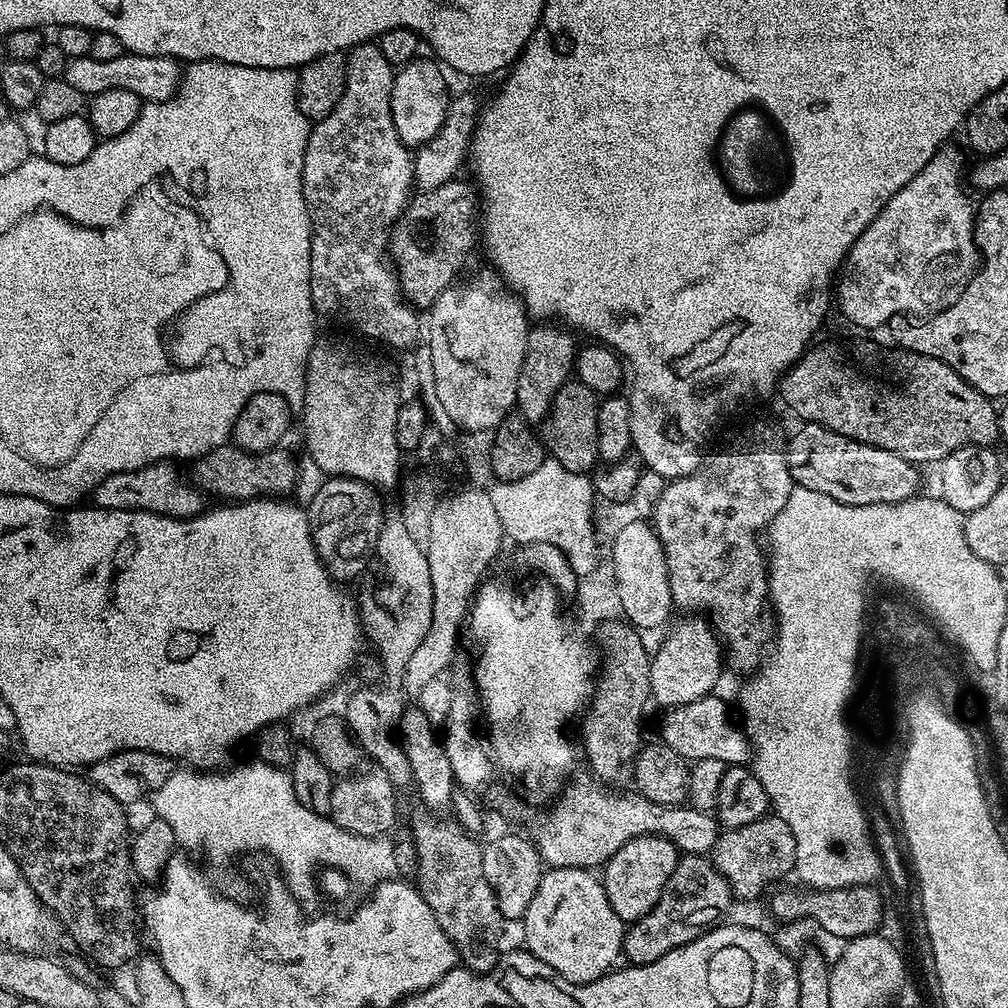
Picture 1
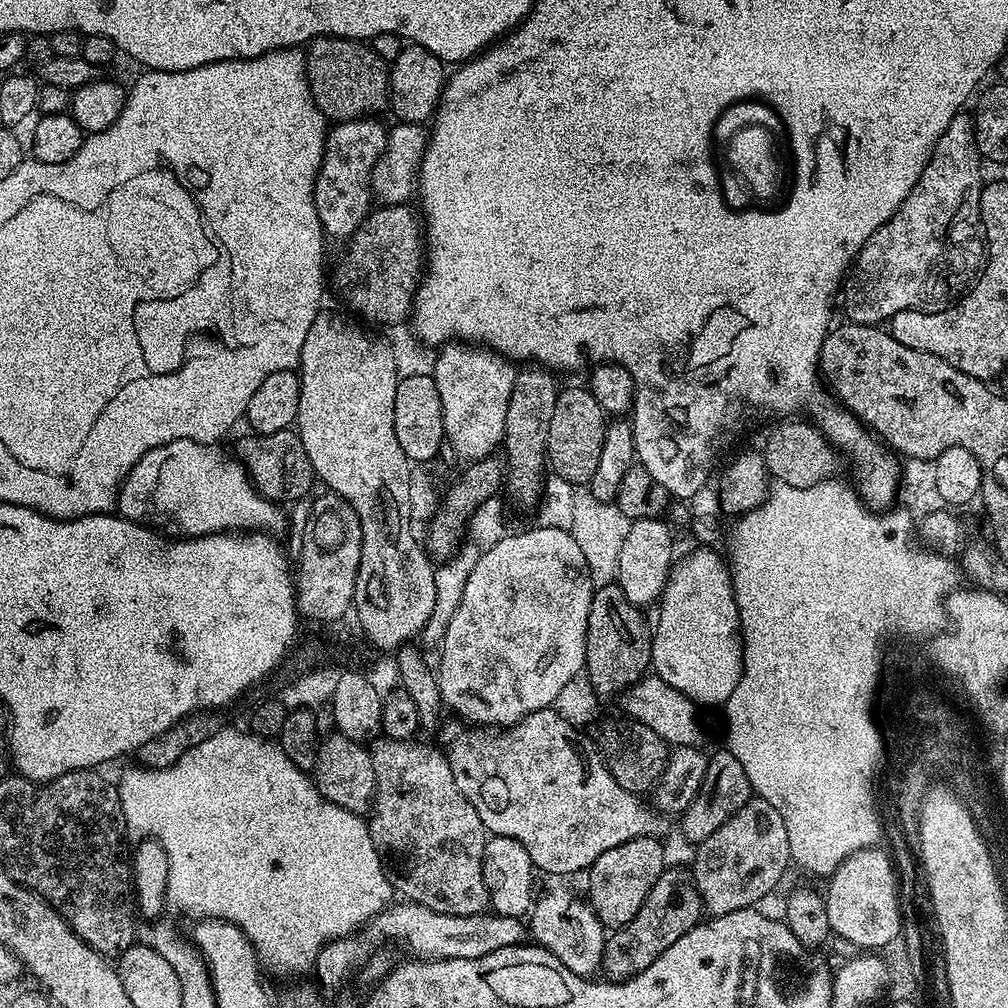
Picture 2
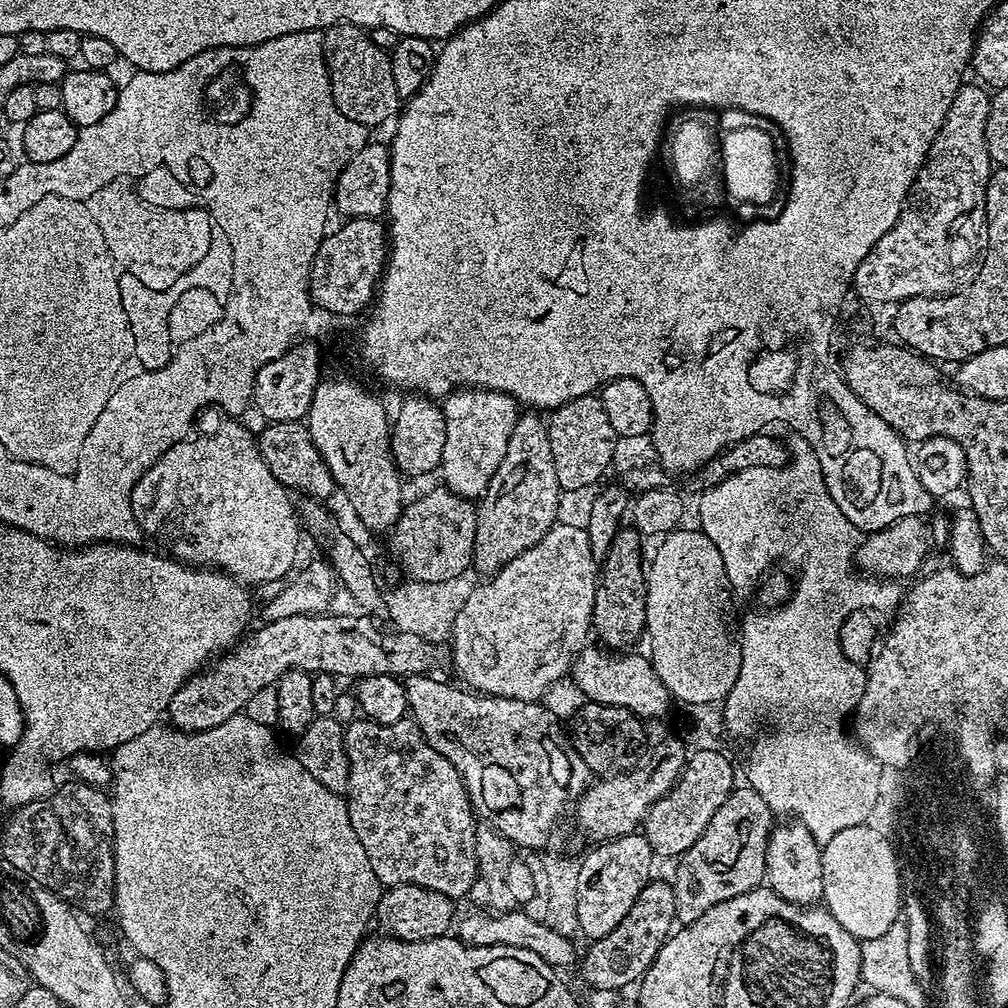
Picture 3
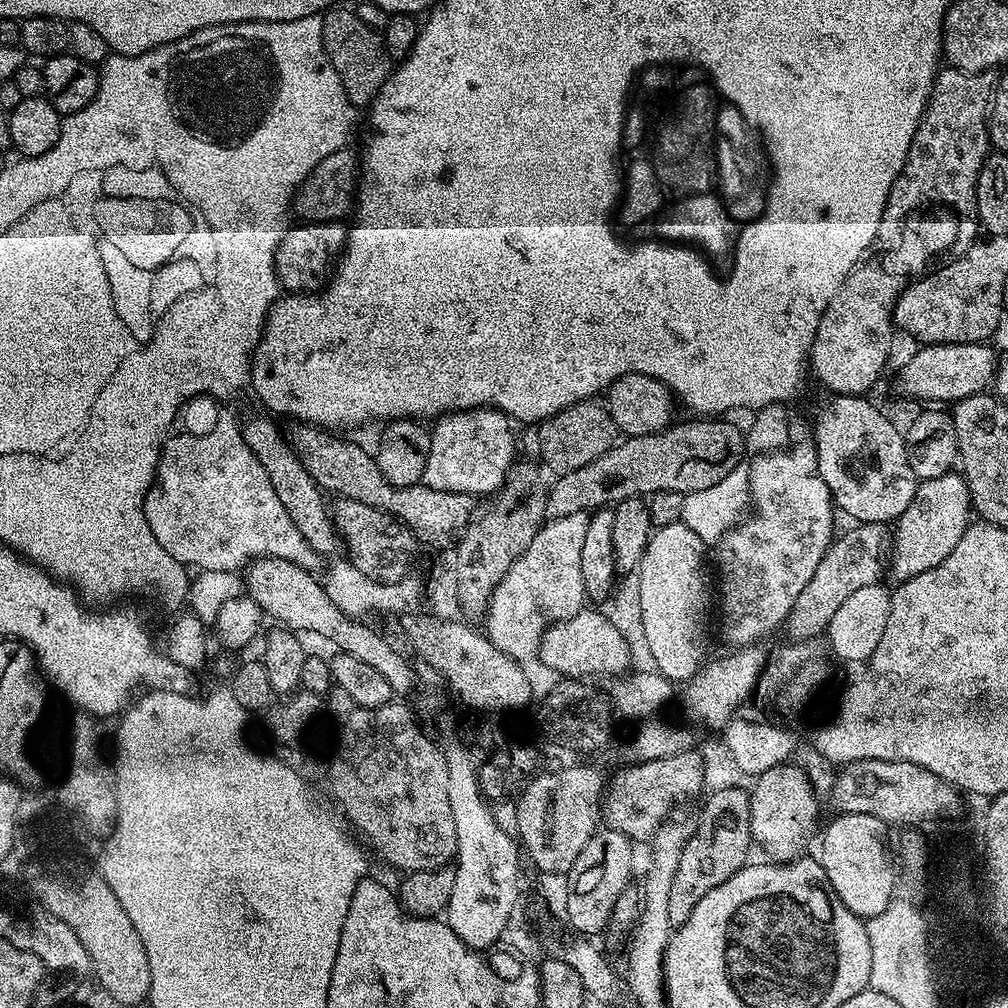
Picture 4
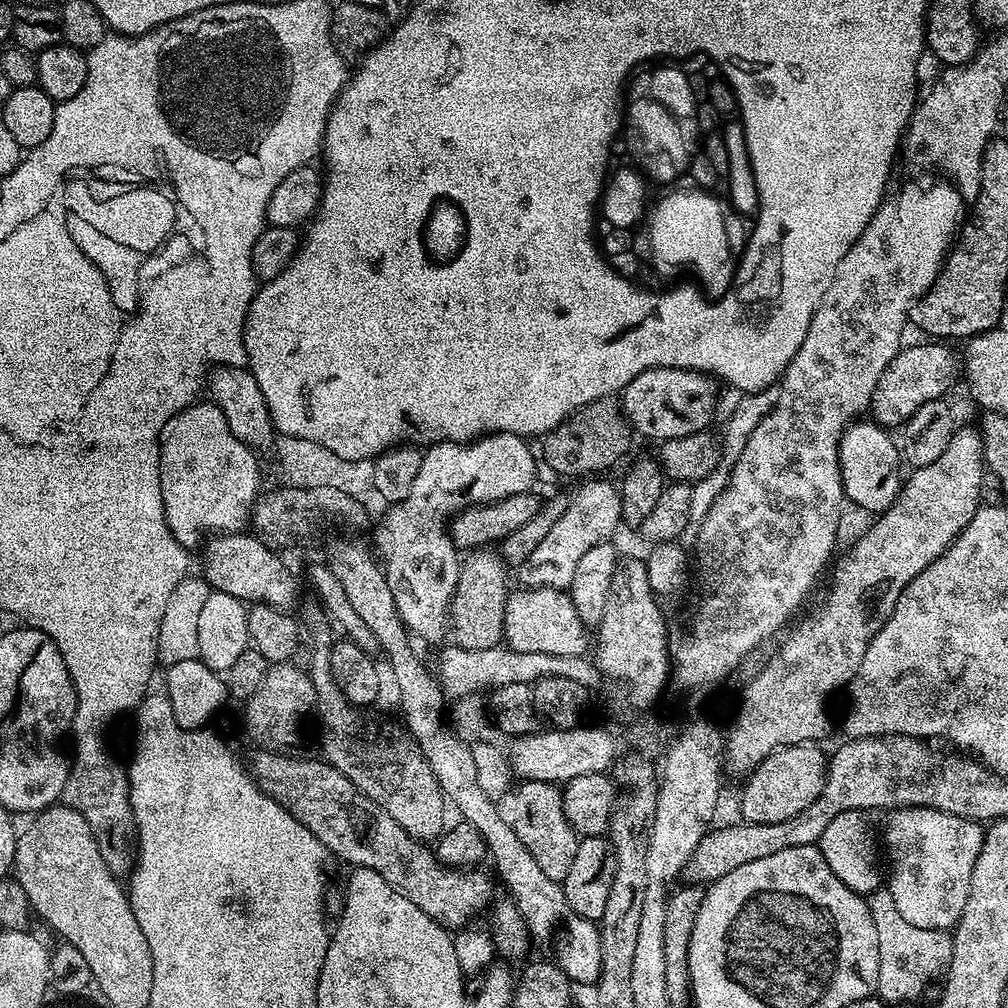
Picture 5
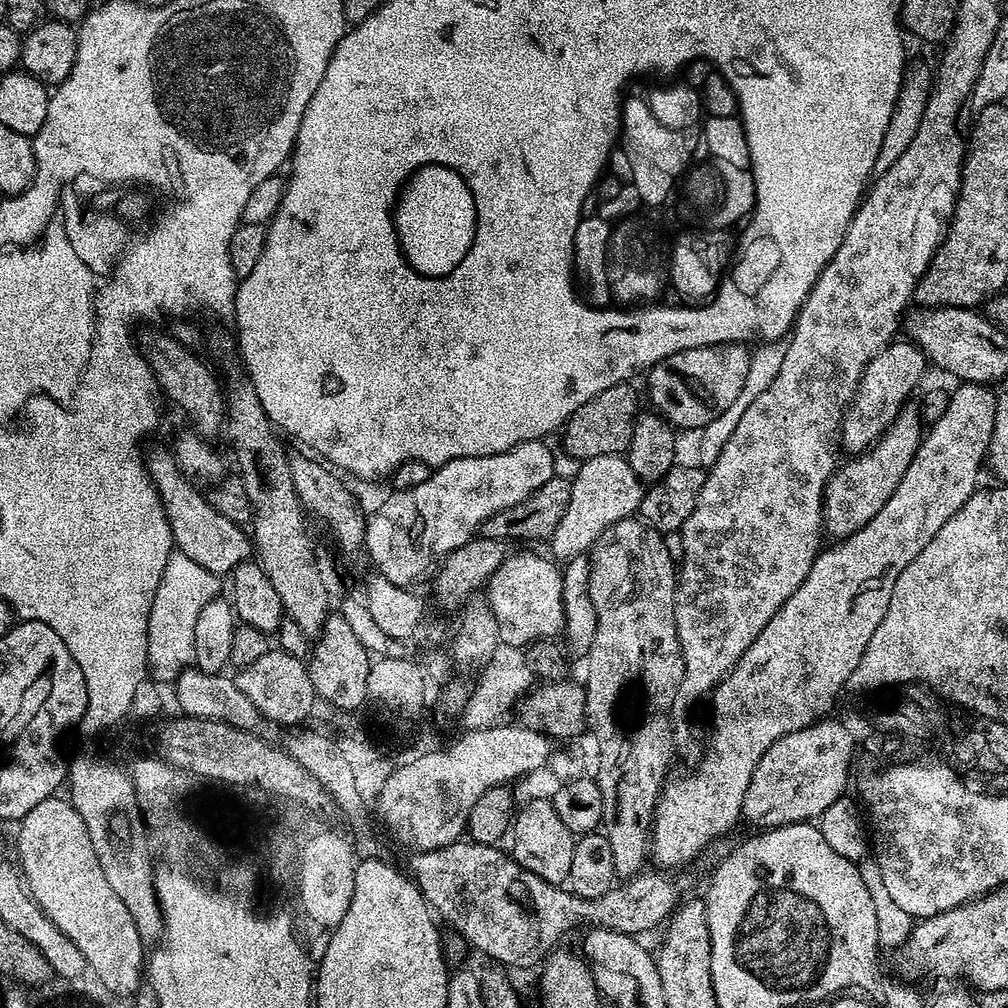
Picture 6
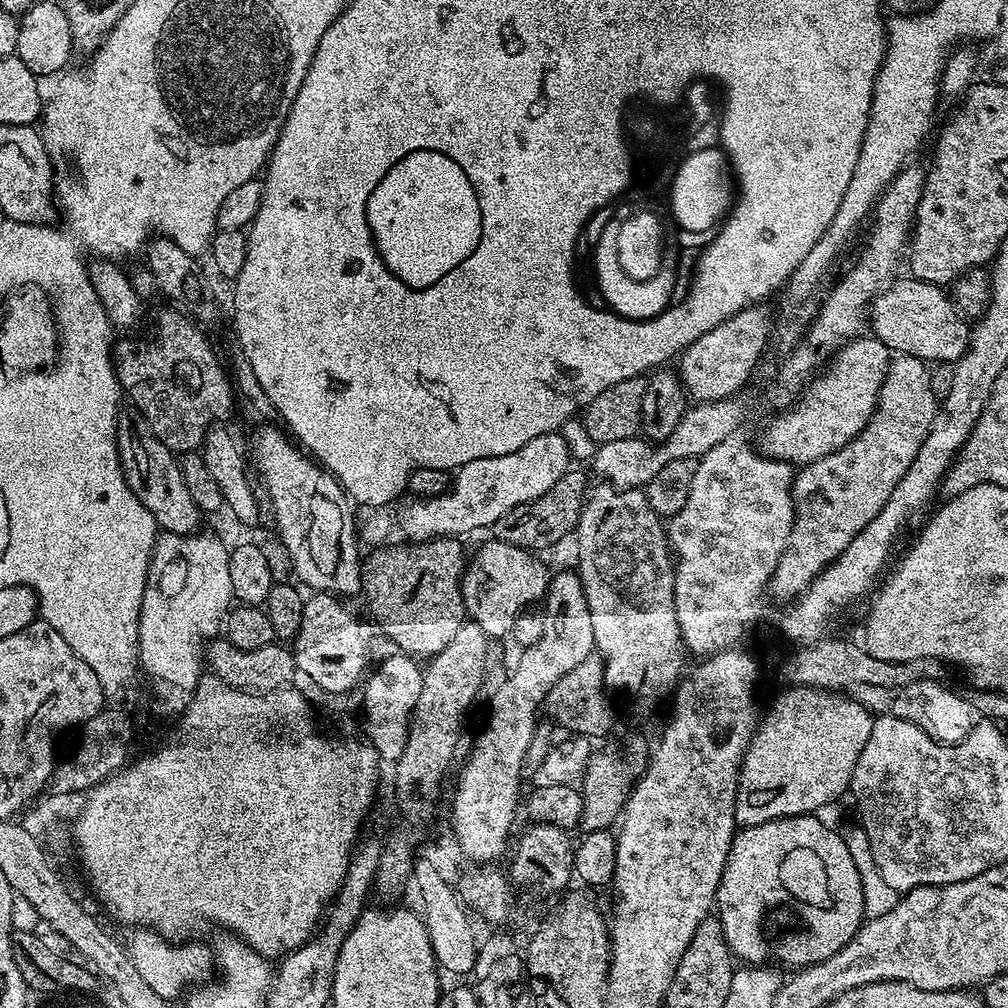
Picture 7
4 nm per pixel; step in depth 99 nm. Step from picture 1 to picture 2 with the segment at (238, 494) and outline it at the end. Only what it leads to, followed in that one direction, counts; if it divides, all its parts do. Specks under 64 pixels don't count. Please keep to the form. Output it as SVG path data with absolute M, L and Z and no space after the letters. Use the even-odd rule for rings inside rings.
M283 428L274 434L247 434L234 447L235 459L244 465L252 484L268 500L287 505L287 500L300 500L312 488L314 473L299 434L292 428Z

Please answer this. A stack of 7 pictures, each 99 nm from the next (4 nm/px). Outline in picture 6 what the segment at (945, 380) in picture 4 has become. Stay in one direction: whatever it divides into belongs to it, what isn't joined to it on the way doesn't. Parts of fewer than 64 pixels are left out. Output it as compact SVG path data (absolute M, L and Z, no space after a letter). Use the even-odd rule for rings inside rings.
M893 342L881 350L864 368L856 394L852 403L844 412L844 420L840 423L838 444L848 454L863 454L883 436L885 430L894 422L894 418L909 403L912 391L920 384L924 376L926 357L911 342Z

